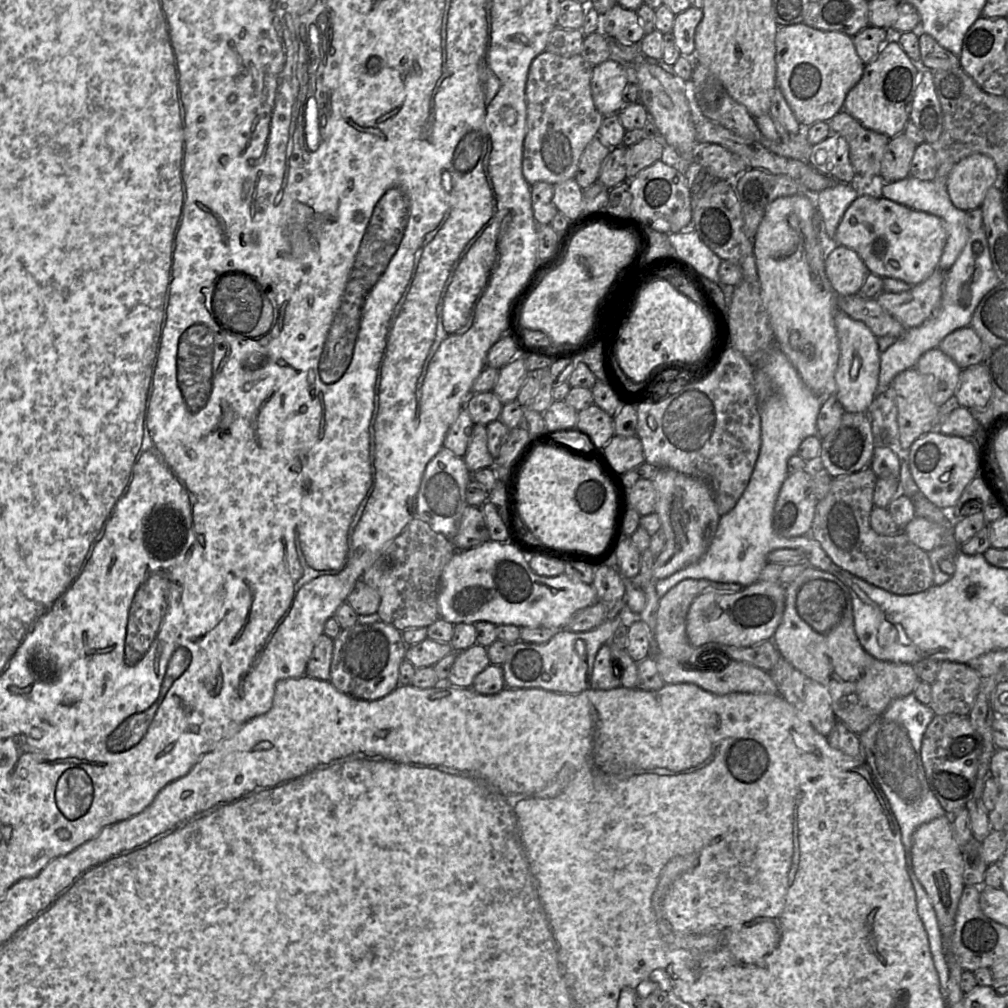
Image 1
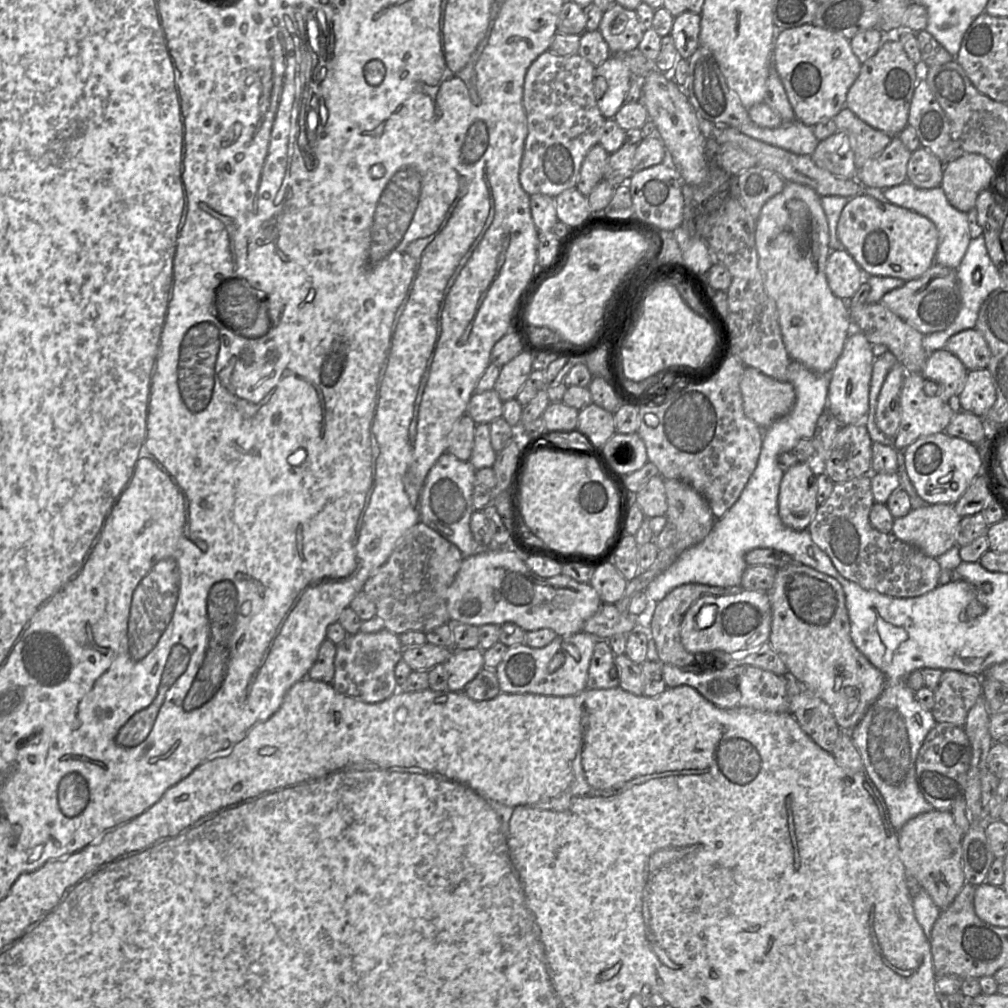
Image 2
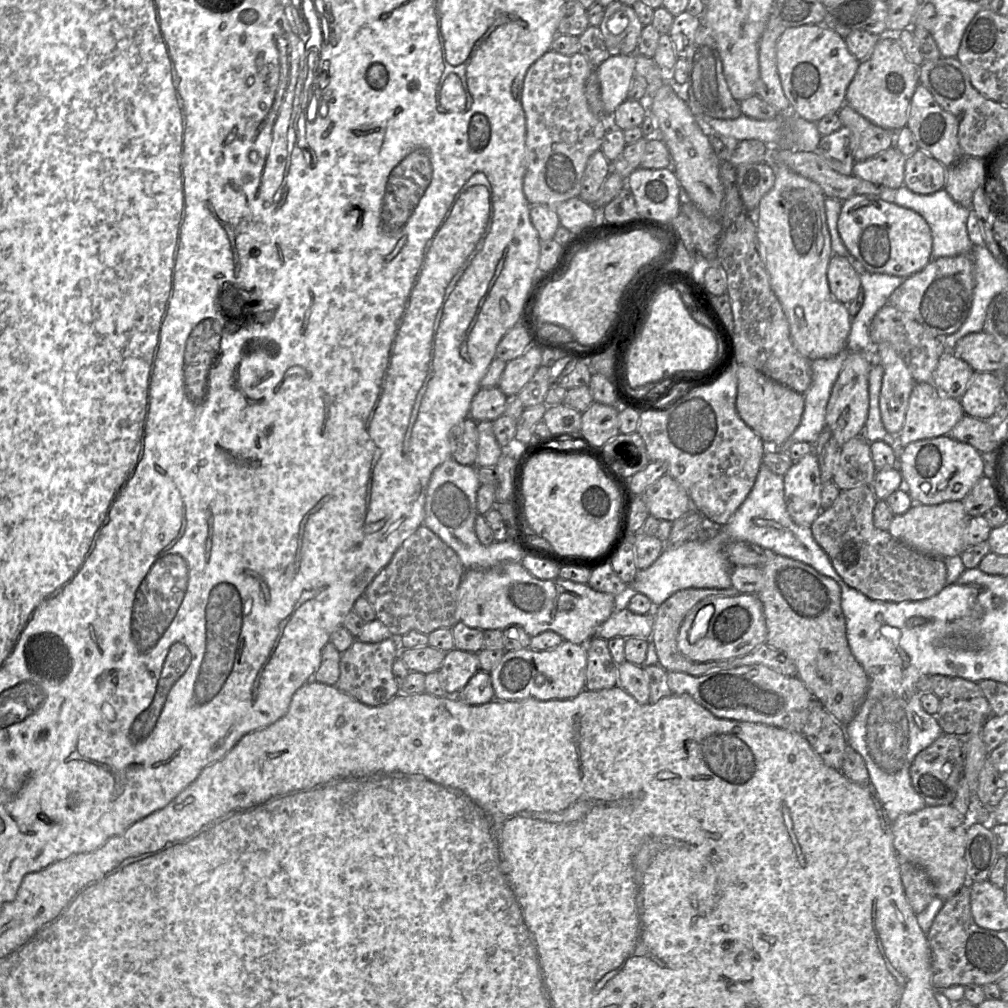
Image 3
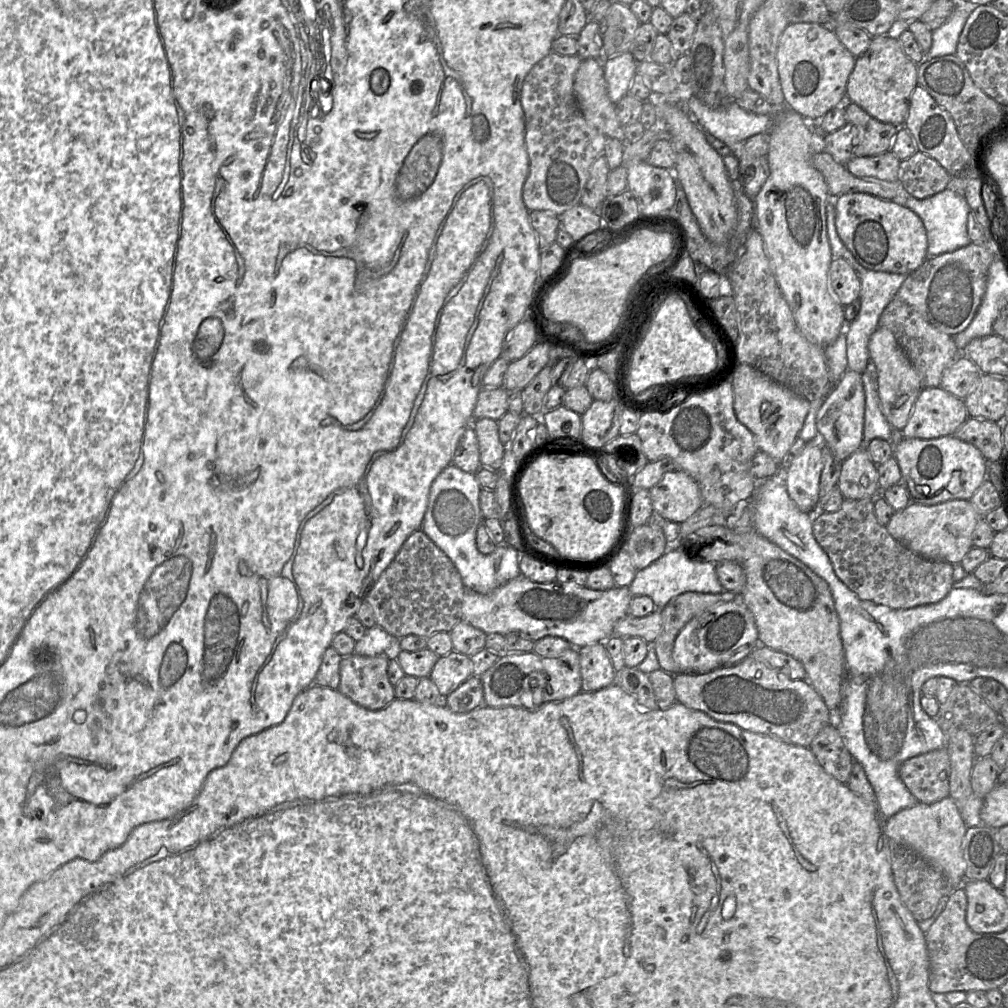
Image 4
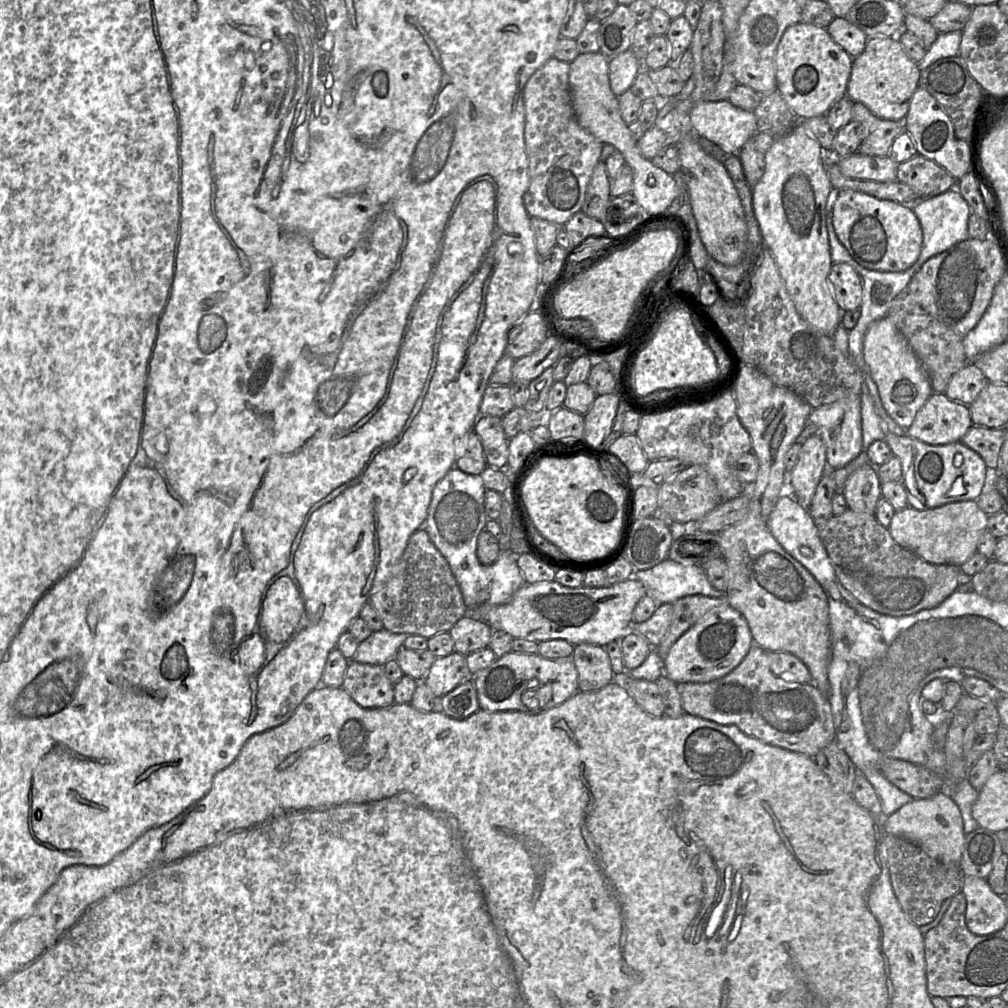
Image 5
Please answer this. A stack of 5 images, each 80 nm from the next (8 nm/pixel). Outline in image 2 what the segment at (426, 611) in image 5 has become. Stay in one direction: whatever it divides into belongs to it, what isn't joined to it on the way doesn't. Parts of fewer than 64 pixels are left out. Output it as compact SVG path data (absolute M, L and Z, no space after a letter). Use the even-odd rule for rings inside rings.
M419 521L399 540L387 561L365 582L362 591L376 606L385 629L401 635L407 631L428 633L450 622L447 591L463 561L456 545Z

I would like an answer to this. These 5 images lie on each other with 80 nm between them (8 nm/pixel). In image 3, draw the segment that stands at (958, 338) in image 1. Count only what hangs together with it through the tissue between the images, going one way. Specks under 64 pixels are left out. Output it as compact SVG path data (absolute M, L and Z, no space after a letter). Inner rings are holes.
M973 332L962 337L953 353L967 362L975 372L995 372L1001 367L1003 353L994 337L985 332Z

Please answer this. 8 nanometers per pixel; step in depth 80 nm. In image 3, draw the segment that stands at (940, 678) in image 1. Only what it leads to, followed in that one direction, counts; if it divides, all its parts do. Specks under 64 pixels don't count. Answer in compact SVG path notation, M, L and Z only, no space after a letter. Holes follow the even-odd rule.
M953 677L935 717L943 733L965 738L971 732L981 731L991 715L991 707L979 684Z

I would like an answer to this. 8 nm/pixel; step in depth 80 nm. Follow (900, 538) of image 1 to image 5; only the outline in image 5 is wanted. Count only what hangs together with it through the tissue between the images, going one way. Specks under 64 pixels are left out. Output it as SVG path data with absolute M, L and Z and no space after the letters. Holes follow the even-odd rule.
M847 509L818 527L841 584L863 605L889 616L906 616L940 605L959 587L960 567L929 563L895 542L875 515Z

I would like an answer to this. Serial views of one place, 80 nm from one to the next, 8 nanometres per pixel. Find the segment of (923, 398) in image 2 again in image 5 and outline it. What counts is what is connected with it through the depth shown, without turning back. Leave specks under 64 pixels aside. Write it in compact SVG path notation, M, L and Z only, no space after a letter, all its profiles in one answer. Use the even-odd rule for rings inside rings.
M933 392L917 412L907 435L930 445L945 445L961 442L972 426L969 405Z

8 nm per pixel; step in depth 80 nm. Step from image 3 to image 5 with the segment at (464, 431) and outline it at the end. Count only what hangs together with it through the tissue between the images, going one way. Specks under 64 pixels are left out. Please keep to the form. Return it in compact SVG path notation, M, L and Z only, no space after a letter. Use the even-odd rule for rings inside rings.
M474 431L458 439L455 467L471 475L481 475L487 467L482 443Z

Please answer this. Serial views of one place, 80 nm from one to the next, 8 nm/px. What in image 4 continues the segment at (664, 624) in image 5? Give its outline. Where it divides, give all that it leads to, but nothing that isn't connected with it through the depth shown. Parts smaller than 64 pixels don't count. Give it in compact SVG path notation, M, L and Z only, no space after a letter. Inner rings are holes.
M660 609L644 617L627 614L619 619L613 628L613 636L640 637L648 644L653 644L662 629L662 615Z

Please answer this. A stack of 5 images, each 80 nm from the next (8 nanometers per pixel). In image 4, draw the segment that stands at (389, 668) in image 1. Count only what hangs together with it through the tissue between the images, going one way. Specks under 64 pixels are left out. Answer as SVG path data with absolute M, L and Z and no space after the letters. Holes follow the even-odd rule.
M353 653L340 662L340 683L337 688L353 702L370 710L380 710L395 699L390 683L386 654L361 656Z

